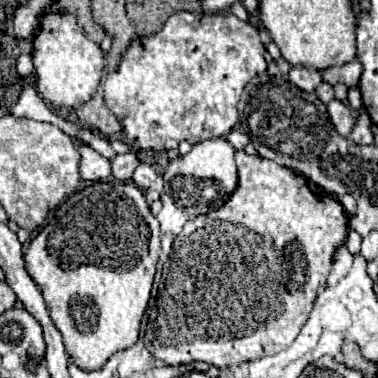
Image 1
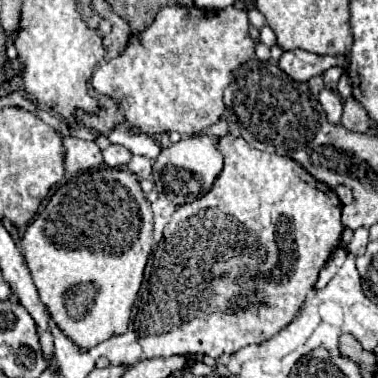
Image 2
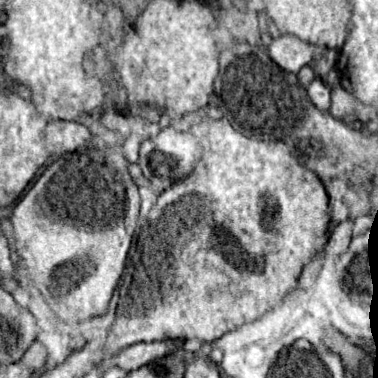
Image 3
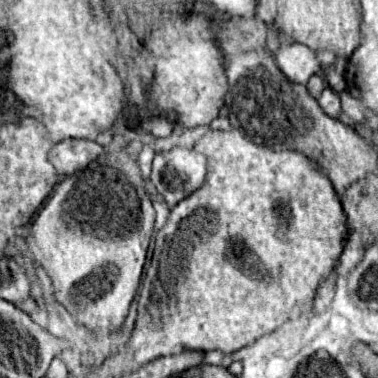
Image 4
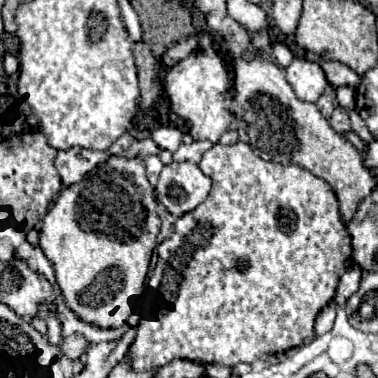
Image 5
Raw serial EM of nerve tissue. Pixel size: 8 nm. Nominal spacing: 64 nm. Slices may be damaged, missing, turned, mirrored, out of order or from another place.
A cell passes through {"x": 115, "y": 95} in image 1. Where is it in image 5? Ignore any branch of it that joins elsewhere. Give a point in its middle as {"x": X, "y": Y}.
{"x": 196, "y": 78}

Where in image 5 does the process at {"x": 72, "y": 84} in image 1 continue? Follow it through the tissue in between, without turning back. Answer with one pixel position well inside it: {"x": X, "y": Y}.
{"x": 78, "y": 71}

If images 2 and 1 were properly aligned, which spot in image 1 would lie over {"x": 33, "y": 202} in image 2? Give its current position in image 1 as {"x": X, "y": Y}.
{"x": 41, "y": 211}

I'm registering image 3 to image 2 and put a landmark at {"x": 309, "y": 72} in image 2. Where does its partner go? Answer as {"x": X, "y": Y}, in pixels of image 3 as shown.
{"x": 300, "y": 62}

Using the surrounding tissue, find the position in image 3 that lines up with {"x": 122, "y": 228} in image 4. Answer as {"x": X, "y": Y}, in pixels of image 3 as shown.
{"x": 107, "y": 212}

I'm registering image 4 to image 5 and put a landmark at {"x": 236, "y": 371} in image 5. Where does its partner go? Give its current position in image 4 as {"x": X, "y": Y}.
{"x": 238, "y": 356}

